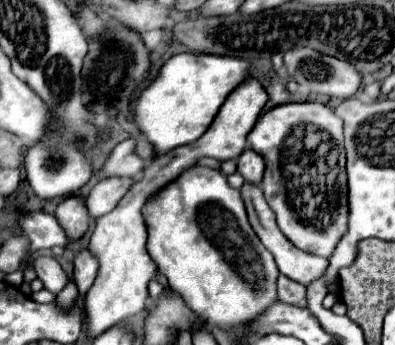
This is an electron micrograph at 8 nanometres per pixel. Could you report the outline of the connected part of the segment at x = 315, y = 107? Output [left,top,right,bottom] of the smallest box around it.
[248,102,348,258]

